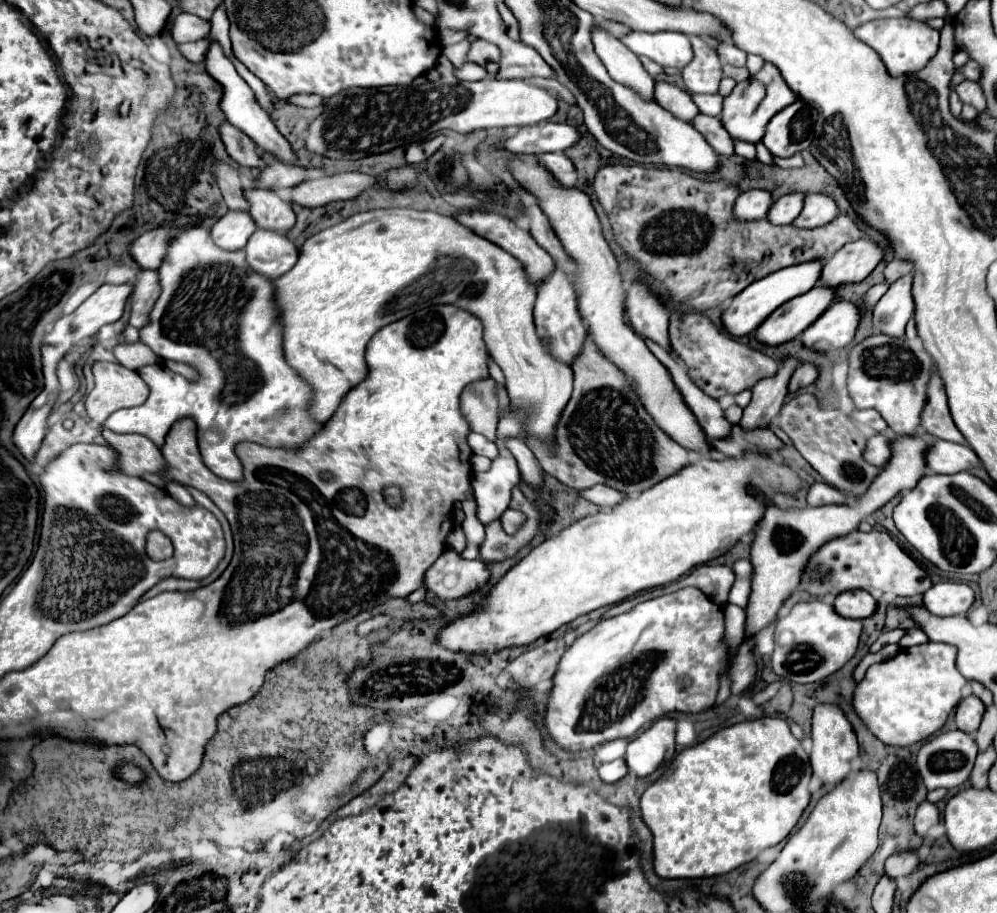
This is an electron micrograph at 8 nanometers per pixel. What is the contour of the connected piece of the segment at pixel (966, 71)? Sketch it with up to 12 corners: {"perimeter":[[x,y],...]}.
{"perimeter":[[969,61],[959,69],[969,81],[981,79],[977,61]]}

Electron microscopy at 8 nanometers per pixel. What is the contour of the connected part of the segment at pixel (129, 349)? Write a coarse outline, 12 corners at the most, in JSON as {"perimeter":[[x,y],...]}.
{"perimeter":[[141,341],[121,343],[113,354],[131,370],[159,361]]}

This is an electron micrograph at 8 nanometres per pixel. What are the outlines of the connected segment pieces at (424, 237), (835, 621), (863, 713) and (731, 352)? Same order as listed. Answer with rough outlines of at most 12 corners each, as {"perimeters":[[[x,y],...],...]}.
{"perimeters":[[[433,211],[357,213],[275,281],[287,363],[325,423],[385,325],[479,317],[527,435],[553,437],[573,371],[537,287]],[[797,603],[775,631],[773,671],[815,683],[857,651],[863,625]],[[945,643],[871,665],[853,709],[885,745],[937,733],[967,683]],[[703,313],[669,317],[669,345],[713,399],[751,389],[777,361]]]}

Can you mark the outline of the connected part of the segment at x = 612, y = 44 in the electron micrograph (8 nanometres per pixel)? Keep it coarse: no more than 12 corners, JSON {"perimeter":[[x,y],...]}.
{"perimeter":[[591,27],[595,53],[615,81],[653,99],[653,77],[615,35]]}

